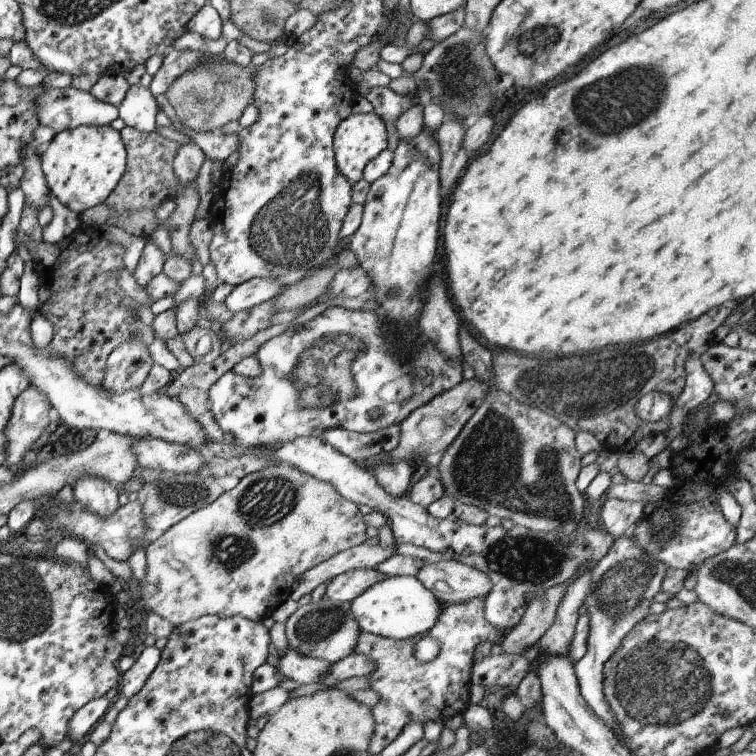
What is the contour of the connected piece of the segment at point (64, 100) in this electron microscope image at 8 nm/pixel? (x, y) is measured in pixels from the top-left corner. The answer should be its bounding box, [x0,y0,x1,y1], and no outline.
[35,87,118,133]

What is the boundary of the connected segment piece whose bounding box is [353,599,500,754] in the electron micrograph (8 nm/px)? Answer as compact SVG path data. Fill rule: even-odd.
M471 599L468 601L451 603L443 608L436 618L435 624L425 633L413 635L405 640L393 640L379 635L361 631L358 634L357 644L353 653L361 653L368 656L376 668L368 677L380 699L371 708L374 718L374 731L368 744L369 754L377 754L387 746L401 732L404 724L410 720L421 722L422 725L427 720L446 720L452 715L462 714L468 707L470 698L470 670L473 659L473 650L479 642L488 640L491 644L498 642L499 636L496 628L490 625L484 617L483 599ZM423 636L432 638L439 645L439 654L433 660L419 662L413 658L413 645L419 642Z

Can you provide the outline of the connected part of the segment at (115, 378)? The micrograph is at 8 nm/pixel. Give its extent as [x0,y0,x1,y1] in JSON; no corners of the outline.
[99,337,152,393]

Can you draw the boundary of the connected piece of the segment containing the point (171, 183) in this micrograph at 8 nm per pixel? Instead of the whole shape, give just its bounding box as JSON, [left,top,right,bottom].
[104,127,181,214]

